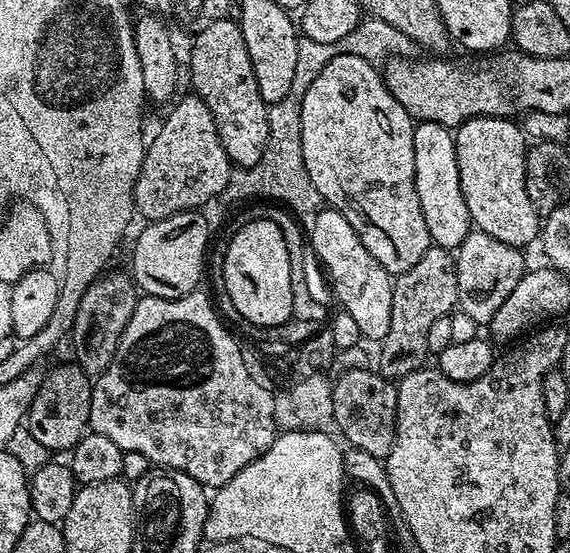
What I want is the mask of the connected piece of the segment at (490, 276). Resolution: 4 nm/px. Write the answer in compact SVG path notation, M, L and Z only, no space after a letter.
M472 229L459 246L455 254L455 271L457 272L457 288L459 289L458 309L469 320L476 324L490 324L497 308L509 300L509 292L517 288L525 273L523 266L524 251L518 246L501 244L501 240L493 240L485 232Z

